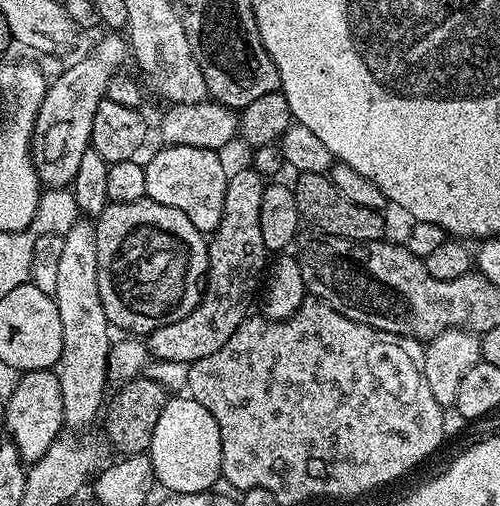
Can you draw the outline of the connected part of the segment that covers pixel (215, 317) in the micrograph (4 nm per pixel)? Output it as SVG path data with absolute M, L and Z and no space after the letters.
M252 168L230 175L225 188L225 208L221 212L221 224L210 235L207 247L207 281L203 298L185 316L173 324L165 324L146 335L150 357L170 362L196 362L221 348L229 336L248 317L247 305L255 285L260 285L259 273L264 273L269 262L269 251L261 234L261 206L265 178Z

